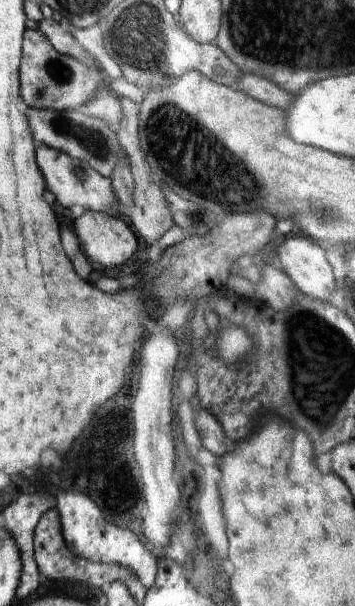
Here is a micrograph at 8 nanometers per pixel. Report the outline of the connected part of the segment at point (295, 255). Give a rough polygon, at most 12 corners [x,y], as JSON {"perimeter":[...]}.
{"perimeter":[[307,236],[279,246],[297,290],[330,302],[336,280],[325,248]]}

